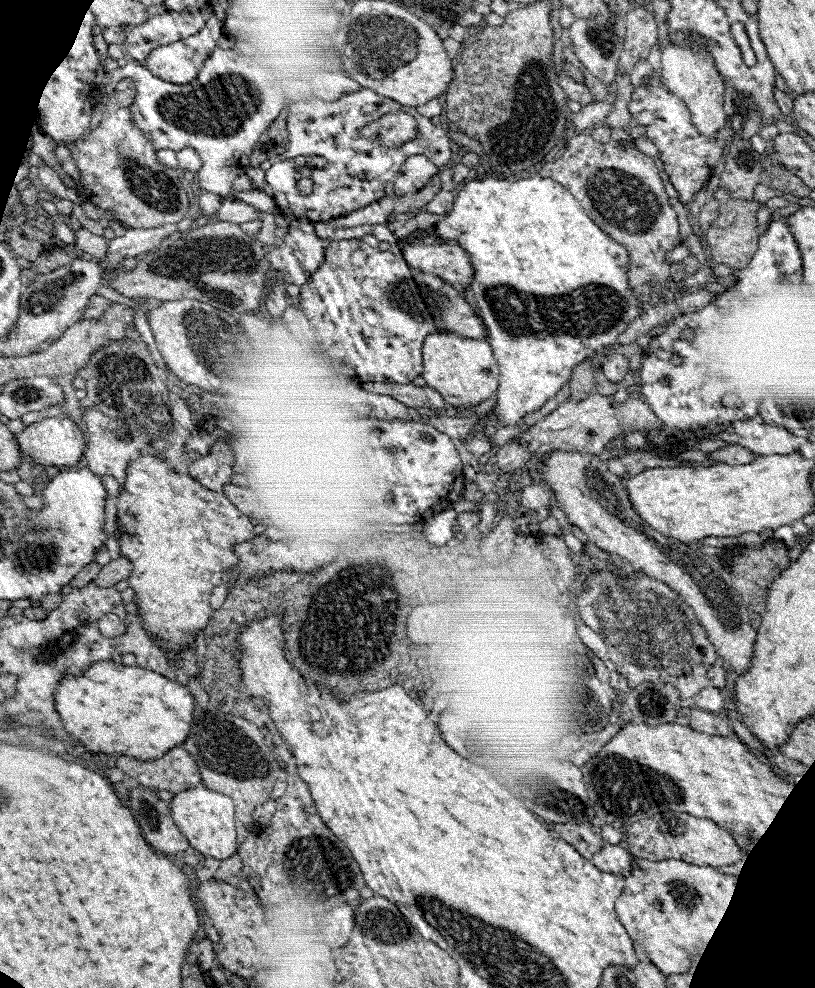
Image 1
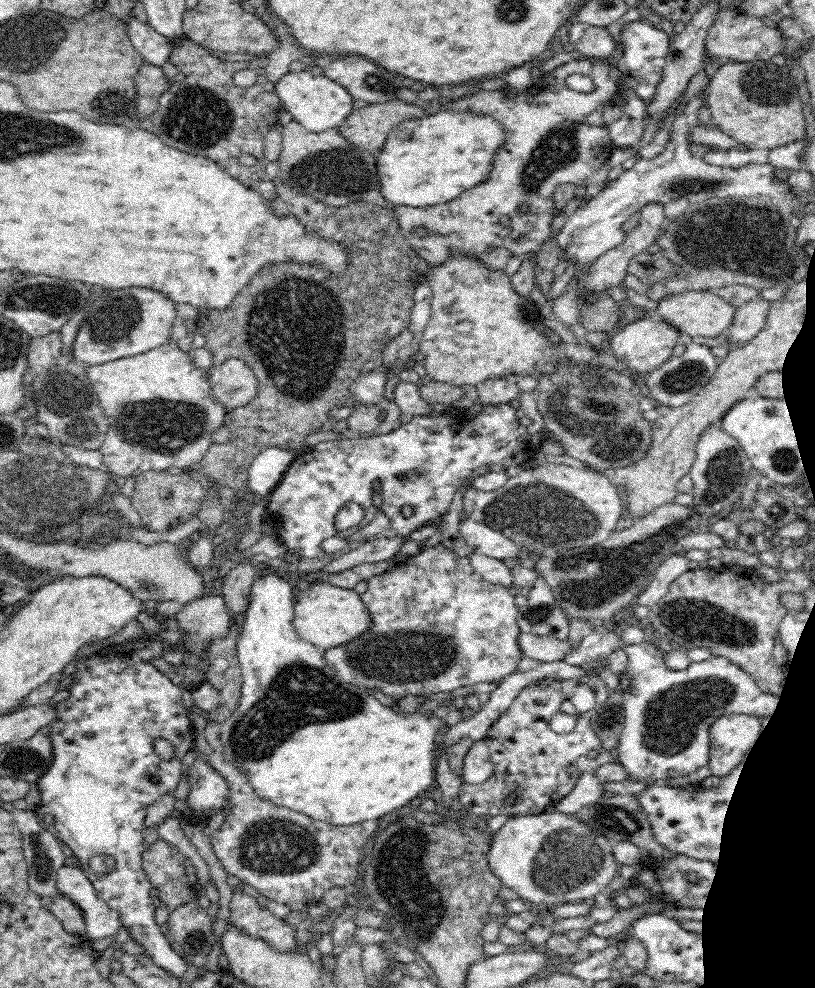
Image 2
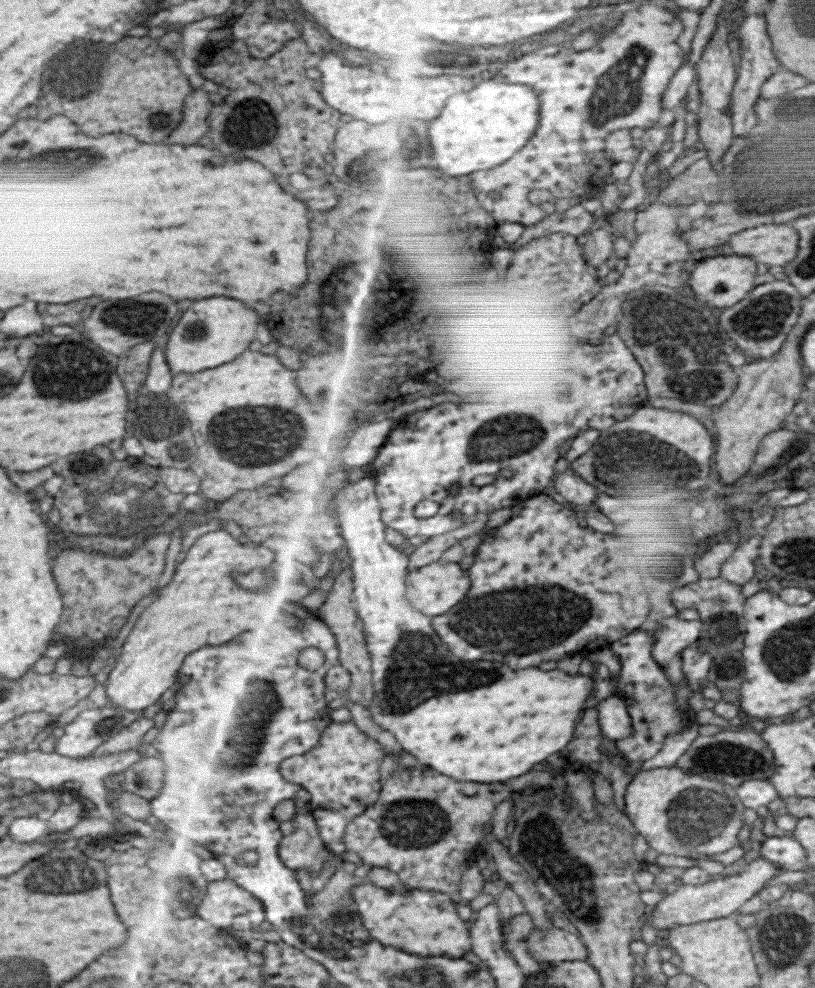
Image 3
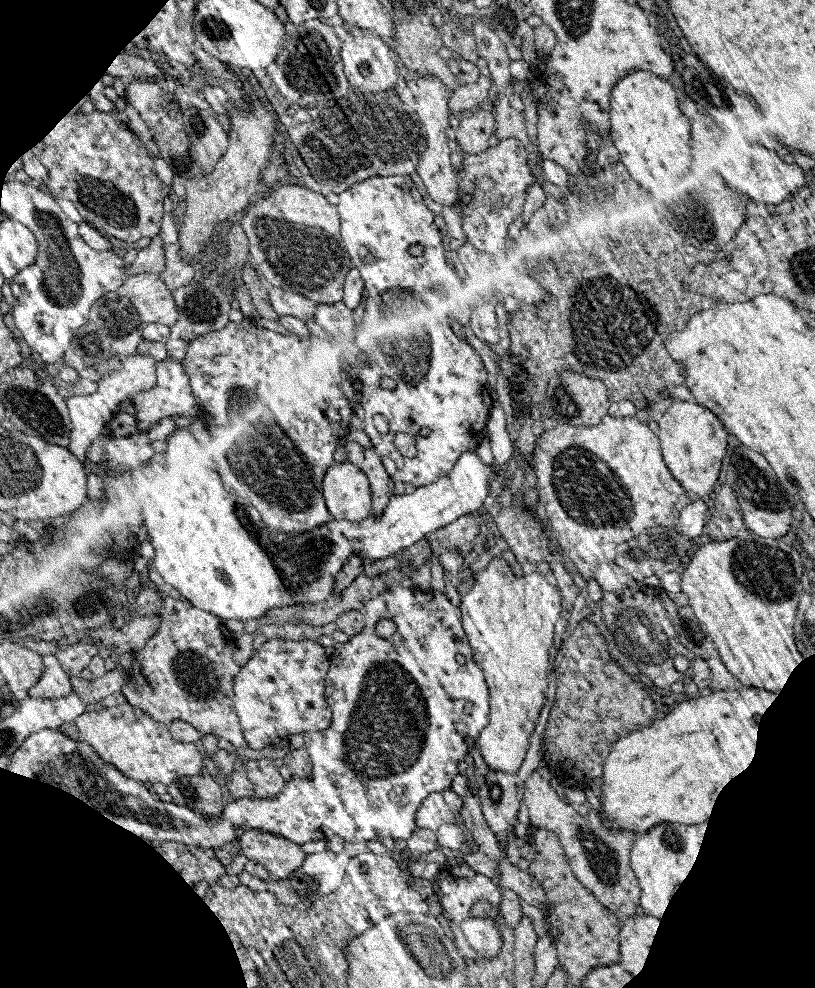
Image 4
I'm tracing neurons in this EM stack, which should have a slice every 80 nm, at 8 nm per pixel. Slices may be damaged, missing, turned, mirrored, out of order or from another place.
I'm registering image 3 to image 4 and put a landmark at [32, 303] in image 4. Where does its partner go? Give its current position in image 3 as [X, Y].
[793, 686]

